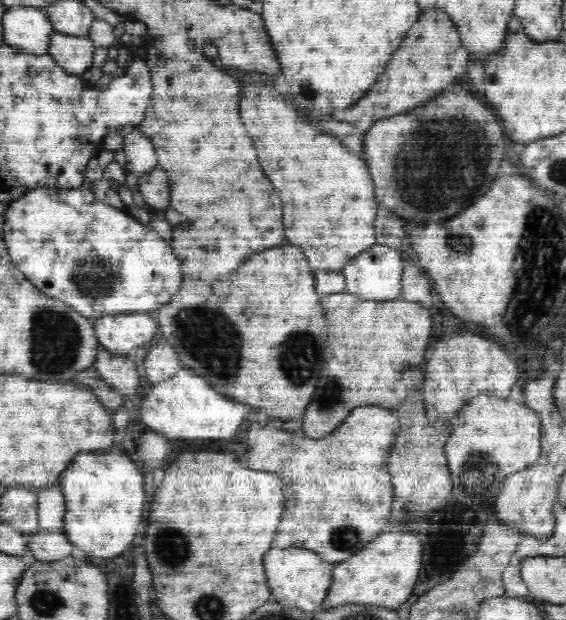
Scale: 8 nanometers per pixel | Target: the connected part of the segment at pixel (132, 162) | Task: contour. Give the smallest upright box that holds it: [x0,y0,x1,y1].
[120,128,158,178]

